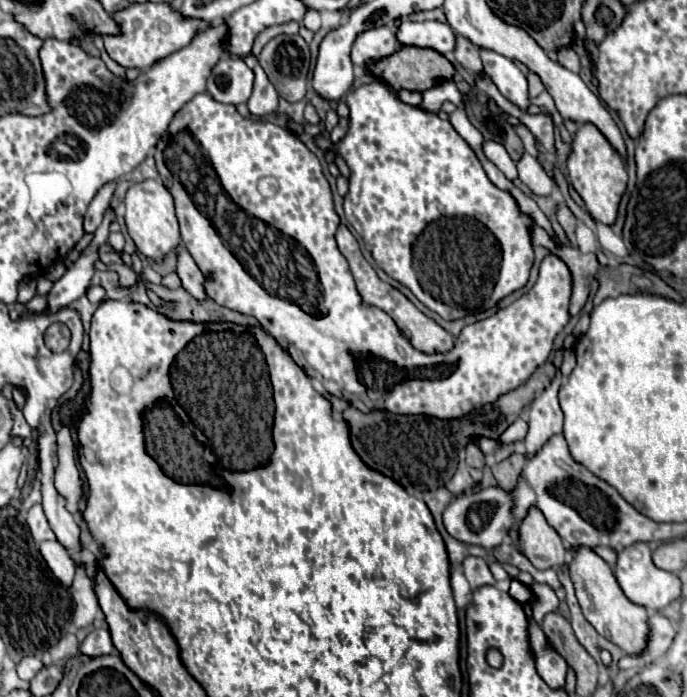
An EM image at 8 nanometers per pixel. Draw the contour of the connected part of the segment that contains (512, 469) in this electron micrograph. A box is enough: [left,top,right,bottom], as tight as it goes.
[491,454,527,492]

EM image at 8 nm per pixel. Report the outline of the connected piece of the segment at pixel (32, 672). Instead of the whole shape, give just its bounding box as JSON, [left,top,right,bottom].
[17,656,43,680]

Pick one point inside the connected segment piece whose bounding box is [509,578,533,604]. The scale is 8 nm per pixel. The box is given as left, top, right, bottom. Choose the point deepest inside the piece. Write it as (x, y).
(520, 592)

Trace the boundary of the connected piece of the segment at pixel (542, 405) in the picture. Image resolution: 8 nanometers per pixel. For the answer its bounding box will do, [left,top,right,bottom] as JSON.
[525,350,563,456]

